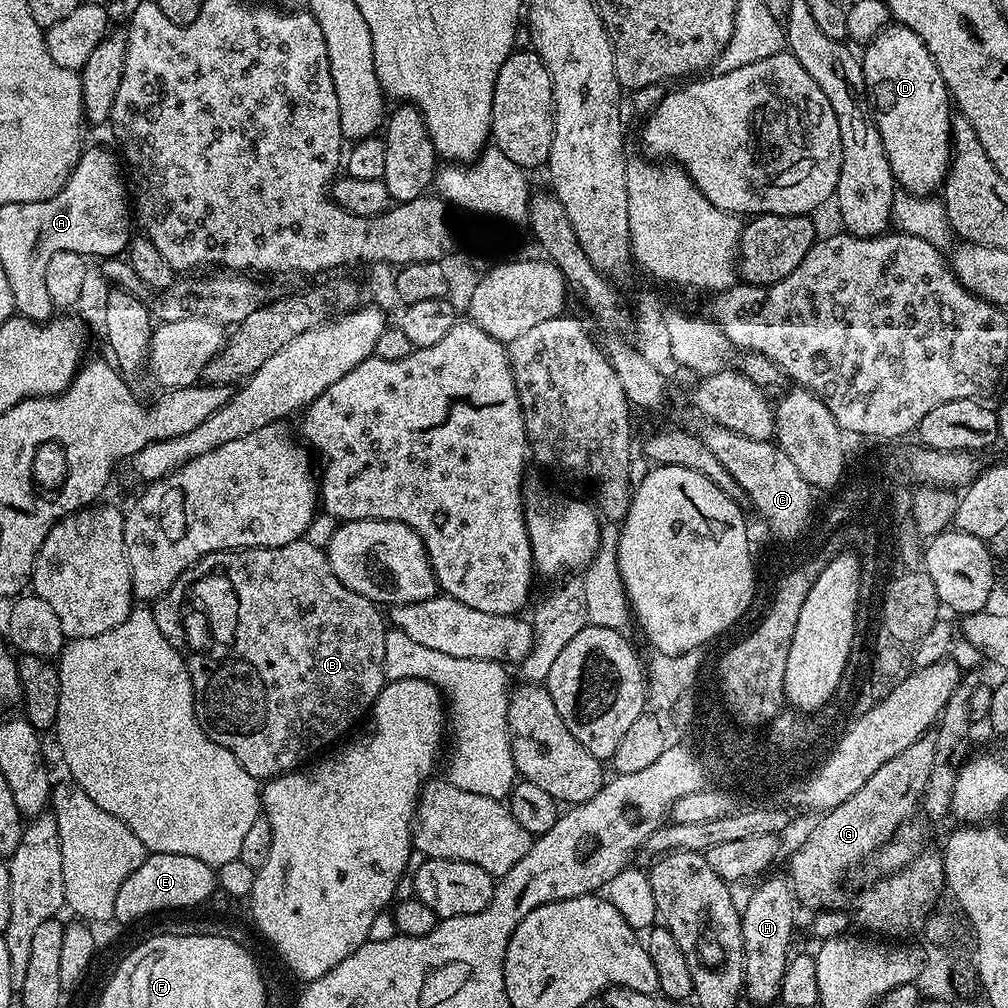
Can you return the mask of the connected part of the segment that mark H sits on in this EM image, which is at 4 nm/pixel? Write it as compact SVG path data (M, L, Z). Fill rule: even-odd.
M783 875L761 879L760 884L742 904L742 942L744 943L744 991L752 1004L776 1004L780 998L782 978L792 948L792 919L796 916L798 901L791 883Z

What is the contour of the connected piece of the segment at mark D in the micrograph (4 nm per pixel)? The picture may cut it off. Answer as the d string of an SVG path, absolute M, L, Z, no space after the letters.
M892 22L879 32L863 49L864 85L868 95L868 106L872 110L872 120L882 138L890 170L897 185L905 193L914 196L931 197L932 192L943 185L948 177L948 163L952 161L952 117L953 105L950 103L948 87L926 50L922 38L906 26Z

